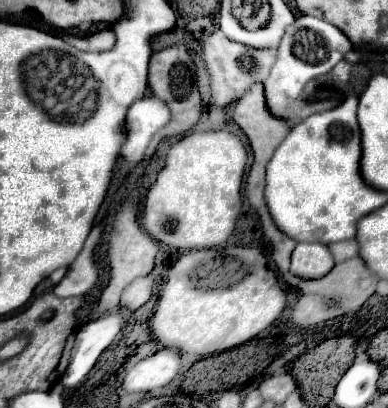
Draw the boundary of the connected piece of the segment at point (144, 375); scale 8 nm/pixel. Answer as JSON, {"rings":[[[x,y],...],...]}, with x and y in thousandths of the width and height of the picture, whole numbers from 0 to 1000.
{"rings":[[[410,858],[394,873],[353,887],[317,931],[322,961],[389,961],[430,946],[466,907],[466,877],[456,858]]]}

